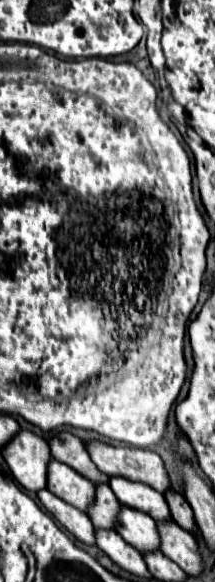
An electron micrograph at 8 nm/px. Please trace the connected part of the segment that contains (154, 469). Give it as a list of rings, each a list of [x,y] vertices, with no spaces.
[[[85,441],[91,461],[105,475],[119,475],[131,481],[151,485],[155,491],[165,493],[171,489],[169,475],[157,453],[137,447],[113,447],[103,441]]]

